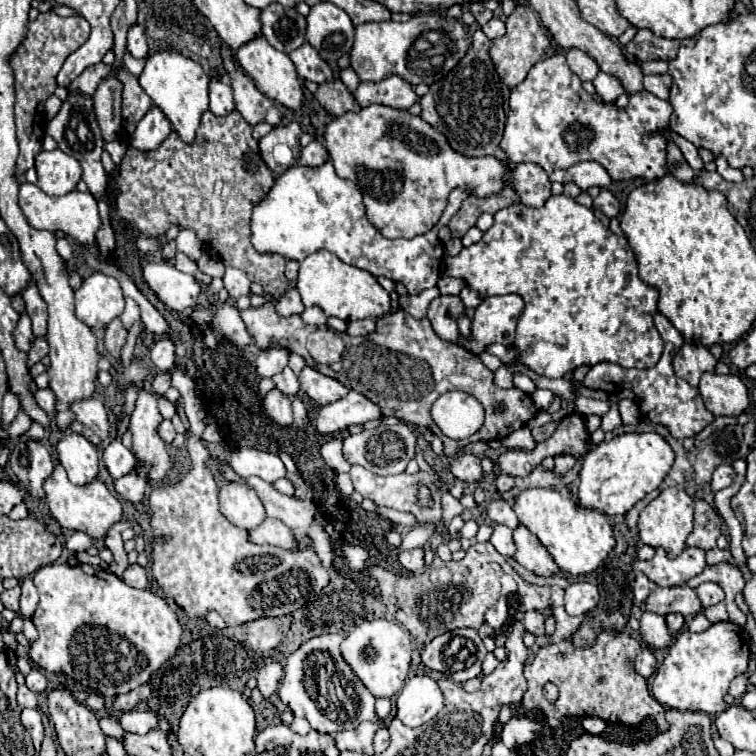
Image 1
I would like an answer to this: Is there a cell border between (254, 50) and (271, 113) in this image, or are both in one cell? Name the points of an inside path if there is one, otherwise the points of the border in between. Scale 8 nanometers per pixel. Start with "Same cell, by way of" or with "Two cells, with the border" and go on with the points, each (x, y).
Two cells, with the border (234, 52), (235, 61), (254, 81), (256, 88), (280, 105)

